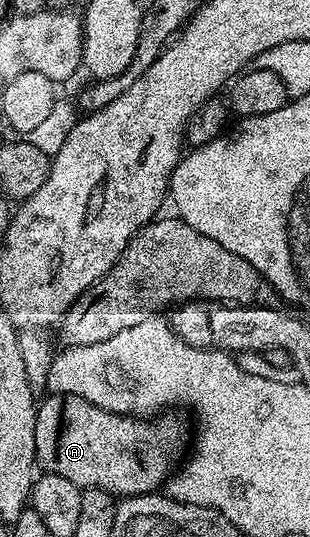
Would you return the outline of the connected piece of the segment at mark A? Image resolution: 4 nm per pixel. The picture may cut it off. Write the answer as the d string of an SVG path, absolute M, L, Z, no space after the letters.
M49 394L37 406L34 425L36 462L47 474L66 477L75 487L97 487L109 491L114 497L147 495L169 478L168 466L172 463L172 451L168 448L168 427L164 423L152 423L151 418L135 415L115 415L77 395Z

